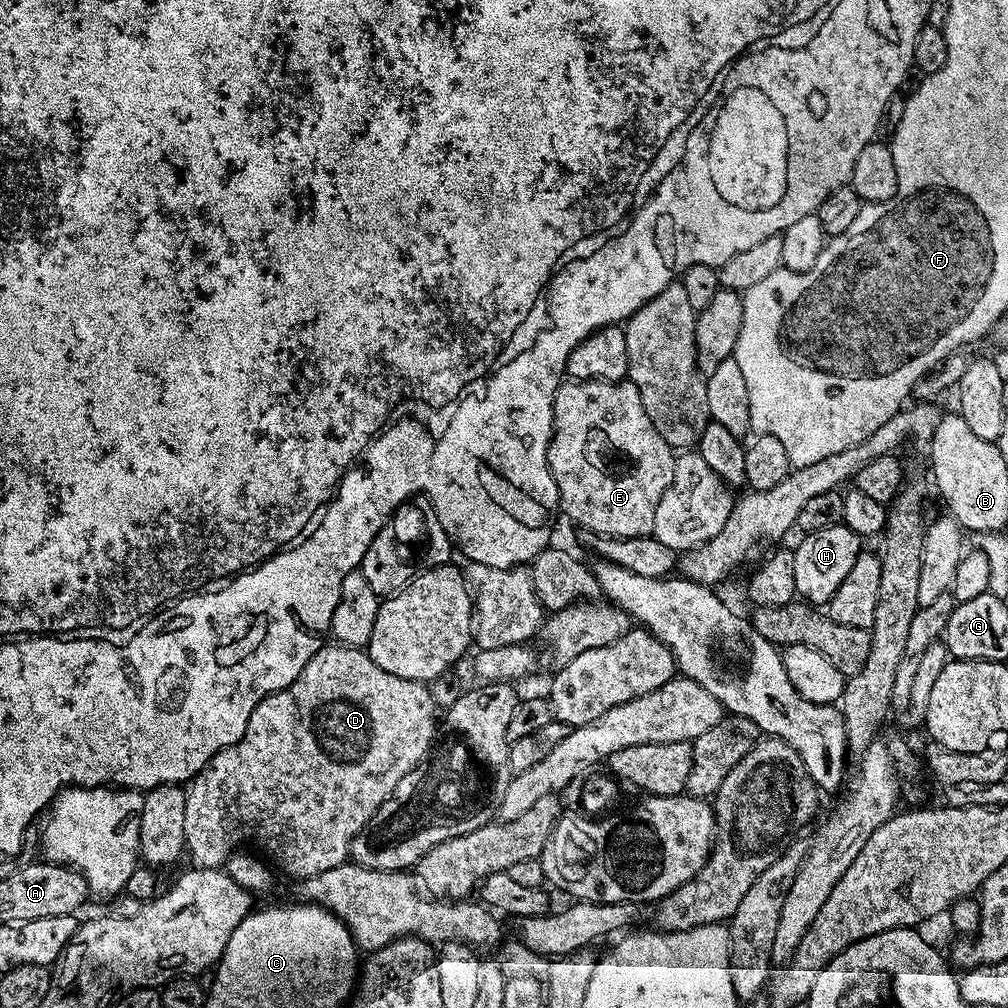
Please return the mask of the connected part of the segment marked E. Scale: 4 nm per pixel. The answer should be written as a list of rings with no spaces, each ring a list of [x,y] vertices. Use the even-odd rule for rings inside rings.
[[[565,379],[556,392],[554,398],[554,410],[552,411],[552,440],[548,444],[548,465],[552,471],[554,482],[558,486],[560,495],[561,513],[565,512],[576,524],[581,524],[587,533],[598,536],[613,536],[614,538],[638,538],[639,536],[651,536],[654,530],[654,510],[658,510],[658,502],[662,502],[662,494],[670,486],[674,478],[674,466],[677,453],[654,430],[654,422],[650,422],[650,414],[646,414],[646,406],[642,406],[642,394],[638,394],[638,386],[634,386],[631,380],[574,380]]]

